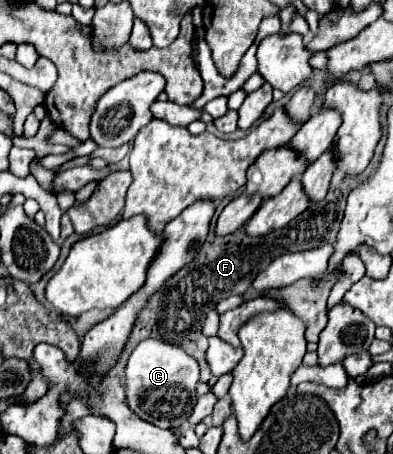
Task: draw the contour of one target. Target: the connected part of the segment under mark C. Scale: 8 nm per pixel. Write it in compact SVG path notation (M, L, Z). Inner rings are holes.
M142 340L128 358L126 370L126 400L130 410L146 422L156 424L158 428L182 426L188 428L188 416L192 414L196 402L196 384L198 384L198 362L188 356L182 348L168 344L164 340Z

